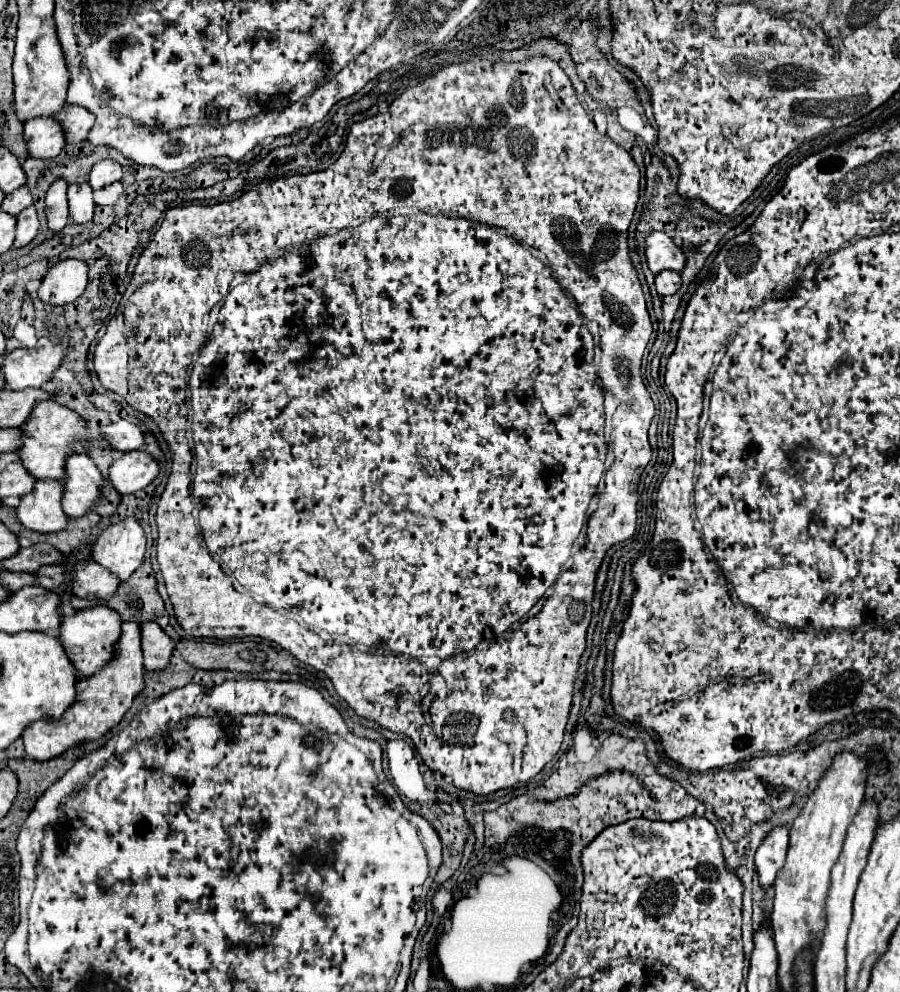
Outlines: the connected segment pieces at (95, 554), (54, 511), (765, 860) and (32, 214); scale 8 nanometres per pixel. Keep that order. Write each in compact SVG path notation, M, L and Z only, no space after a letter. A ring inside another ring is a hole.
M135 518L109 524L93 542L91 558L113 572L119 580L127 580L143 562L145 532Z
M35 480L35 486L29 494L21 496L21 504L17 506L17 518L19 522L33 530L33 532L41 532L41 534L49 534L49 532L59 532L67 526L67 516L61 508L61 482L57 480Z
M775 826L771 832L765 834L763 842L759 844L755 852L755 864L757 864L757 872L763 888L771 886L777 872L783 868L787 846L789 846L787 826Z
M29 206L29 208L25 208L25 210L17 216L17 234L15 234L13 246L15 246L15 248L27 246L27 244L35 238L37 230L39 230L37 210L35 210L35 206Z

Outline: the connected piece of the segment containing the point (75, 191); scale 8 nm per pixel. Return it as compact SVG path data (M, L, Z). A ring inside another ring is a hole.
M71 184L67 190L69 220L75 224L87 224L93 218L93 190L89 184Z

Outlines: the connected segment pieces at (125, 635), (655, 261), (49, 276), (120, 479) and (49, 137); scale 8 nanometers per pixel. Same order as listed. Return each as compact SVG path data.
M135 622L121 624L121 636L113 650L113 660L89 678L81 678L77 682L77 698L71 708L61 716L61 720L35 720L31 722L21 738L25 742L25 752L35 760L49 760L73 744L83 740L95 740L107 734L113 726L117 726L123 714L131 708L133 698L143 688L143 652L141 652L141 630Z
M651 232L647 236L645 254L653 274L659 274L663 270L681 272L687 262L687 256L683 254L683 250L665 232Z
M61 260L45 274L39 286L39 298L53 306L75 302L87 286L87 264L83 260Z
M133 450L111 462L107 480L119 494L133 494L143 490L157 474L159 464L145 450Z
M33 118L25 124L25 142L31 158L47 160L55 158L65 144L61 144L61 132L57 132L57 124L53 118Z

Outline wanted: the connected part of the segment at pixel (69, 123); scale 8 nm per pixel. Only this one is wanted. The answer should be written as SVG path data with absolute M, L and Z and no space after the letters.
M65 104L65 108L61 112L57 112L55 120L63 128L65 142L67 144L77 144L77 142L83 142L87 138L89 130L93 128L95 116L89 114L89 110L85 110L85 108Z

